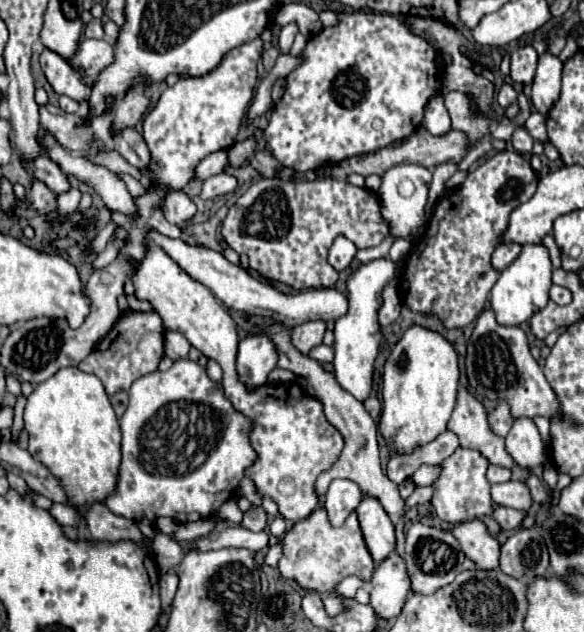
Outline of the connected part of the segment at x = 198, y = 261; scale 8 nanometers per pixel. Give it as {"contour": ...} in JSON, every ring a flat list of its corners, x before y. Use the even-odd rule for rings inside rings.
{"contour":[[149,229,147,233,147,241,157,243,189,277,193,277,195,281,203,283,205,287,209,287,215,297,225,303,227,309,233,311,243,311,243,313,257,313,257,315,267,315,267,317,275,317,281,323,289,325,289,327,297,327,301,323,307,321,335,321,341,315,347,313,347,297,335,289,309,289,309,291,301,291,297,295,285,295,279,289,259,283,257,279,253,279,247,271,243,271,241,267,233,265,231,261,227,261,219,251,201,247,201,245,189,245,183,239,171,239,165,237,161,233,157,233,155,229]]}

